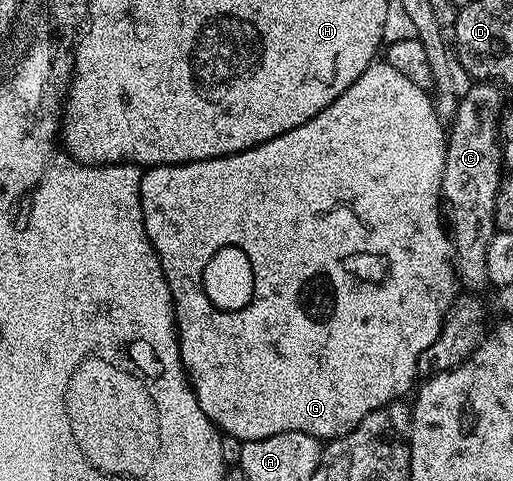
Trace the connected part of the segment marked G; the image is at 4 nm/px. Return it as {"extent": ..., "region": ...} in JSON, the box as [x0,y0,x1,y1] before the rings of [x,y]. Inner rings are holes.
{"extent":[138,60,460,443],"region":[[[375,60],[340,97],[332,100],[332,104],[328,104],[328,108],[324,108],[324,112],[320,112],[316,116],[312,116],[312,120],[300,124],[300,128],[292,128],[292,132],[284,132],[264,144],[228,156],[172,164],[171,166],[151,166],[143,173],[142,182],[138,185],[142,219],[148,240],[158,253],[158,259],[170,289],[170,299],[174,301],[174,324],[178,332],[178,351],[182,357],[182,369],[186,371],[186,377],[189,378],[190,384],[194,388],[194,395],[204,412],[204,416],[208,416],[208,420],[212,420],[222,434],[236,436],[241,443],[264,440],[268,436],[276,436],[280,432],[304,432],[319,440],[342,438],[346,434],[351,434],[360,424],[360,420],[364,420],[364,416],[368,416],[368,412],[376,412],[376,408],[384,408],[390,402],[405,399],[407,397],[405,394],[409,395],[415,389],[414,377],[418,374],[418,361],[423,361],[426,349],[436,340],[436,336],[440,336],[442,326],[446,323],[446,316],[455,305],[456,295],[459,293],[459,291],[457,292],[458,286],[460,287],[460,279],[454,269],[454,246],[450,243],[442,204],[442,177],[444,176],[447,137],[447,127],[434,110],[433,97],[423,87],[412,84],[412,80],[408,80],[408,76],[396,72],[396,68],[392,68],[385,60]]]}

